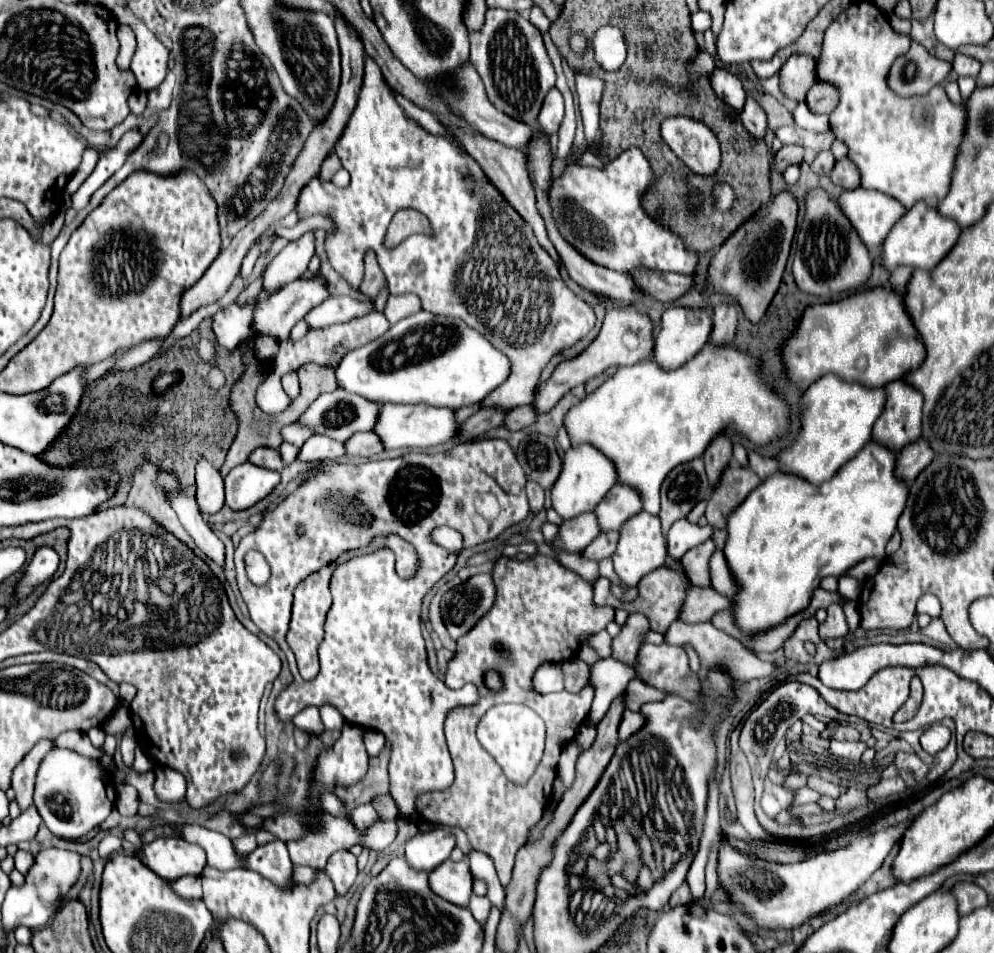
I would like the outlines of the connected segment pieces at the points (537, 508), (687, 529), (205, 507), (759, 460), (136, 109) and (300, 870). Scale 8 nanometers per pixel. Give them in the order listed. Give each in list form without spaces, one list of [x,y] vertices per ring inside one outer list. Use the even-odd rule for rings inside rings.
[[[531,480],[527,482],[527,496],[529,496],[529,506],[531,514],[539,514],[543,510],[543,490],[539,484],[533,484]]]
[[[685,518],[683,520],[677,520],[669,534],[667,534],[667,554],[669,558],[673,560],[681,560],[681,556],[689,550],[689,548],[695,548],[697,544],[709,540],[713,534],[713,526],[697,526],[697,524],[691,524],[687,522]]]
[[[207,460],[197,464],[197,502],[201,504],[201,512],[207,514],[219,512],[225,504],[223,476]]]
[[[749,452],[749,468],[753,472],[757,472],[757,476],[761,476],[761,480],[769,478],[771,474],[775,474],[779,470],[779,464],[771,458],[763,458],[757,452]]]
[[[137,90],[137,92],[133,92],[131,96],[129,96],[129,108],[131,108],[131,112],[135,114],[135,116],[141,116],[143,114],[143,110],[145,110],[145,104],[147,104],[147,92],[143,92],[143,90]]]
[[[293,866],[293,876],[291,876],[293,884],[309,884],[309,880],[313,880],[313,868]]]

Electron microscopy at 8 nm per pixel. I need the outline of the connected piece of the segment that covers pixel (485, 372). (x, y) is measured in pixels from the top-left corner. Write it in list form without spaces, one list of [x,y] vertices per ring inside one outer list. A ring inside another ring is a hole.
[[[417,312],[409,318],[403,318],[395,326],[389,328],[381,338],[349,352],[341,366],[337,368],[337,384],[339,388],[365,396],[367,400],[395,402],[395,404],[437,404],[445,408],[463,408],[481,404],[497,386],[501,386],[511,374],[511,362],[505,354],[501,354],[493,344],[481,336],[475,328],[467,326],[461,318],[453,316],[437,316],[431,312]]]

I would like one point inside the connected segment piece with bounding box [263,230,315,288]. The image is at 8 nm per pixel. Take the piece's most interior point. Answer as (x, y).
(291, 263)

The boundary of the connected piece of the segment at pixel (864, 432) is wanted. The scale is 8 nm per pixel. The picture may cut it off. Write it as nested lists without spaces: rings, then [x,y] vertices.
[[[835,374],[819,378],[803,396],[803,428],[795,444],[779,454],[783,472],[799,474],[819,486],[829,480],[871,440],[871,430],[885,406],[885,388],[867,388],[859,382],[845,382]]]

